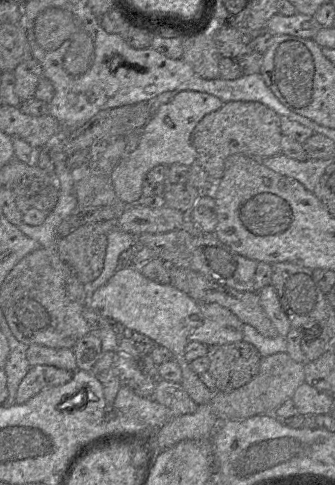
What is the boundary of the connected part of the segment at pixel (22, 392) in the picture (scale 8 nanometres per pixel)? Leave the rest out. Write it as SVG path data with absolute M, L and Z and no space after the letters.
M48 365L30 367L18 386L15 403L23 404L44 389L67 383L73 377L73 373Z

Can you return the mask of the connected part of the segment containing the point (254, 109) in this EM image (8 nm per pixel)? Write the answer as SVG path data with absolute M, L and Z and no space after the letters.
M229 101L221 108L204 116L192 132L192 144L197 152L197 163L213 182L224 172L225 160L232 154L244 154L262 160L281 153L280 115L268 106L255 101Z

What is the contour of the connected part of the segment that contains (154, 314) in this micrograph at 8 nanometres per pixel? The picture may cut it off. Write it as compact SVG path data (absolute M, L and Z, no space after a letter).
M119 267L114 275L96 289L87 306L104 317L121 323L129 333L139 332L149 337L156 345L165 347L181 368L181 385L197 405L208 404L214 396L192 371L184 357L190 335L203 323L199 303L172 284L160 284L146 278L139 267Z

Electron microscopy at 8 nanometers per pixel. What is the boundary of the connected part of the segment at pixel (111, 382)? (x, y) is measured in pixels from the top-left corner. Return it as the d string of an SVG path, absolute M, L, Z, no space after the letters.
M118 351L103 353L90 372L103 385L110 410L122 386L130 387L140 397L153 399L156 381L144 375L134 359Z

